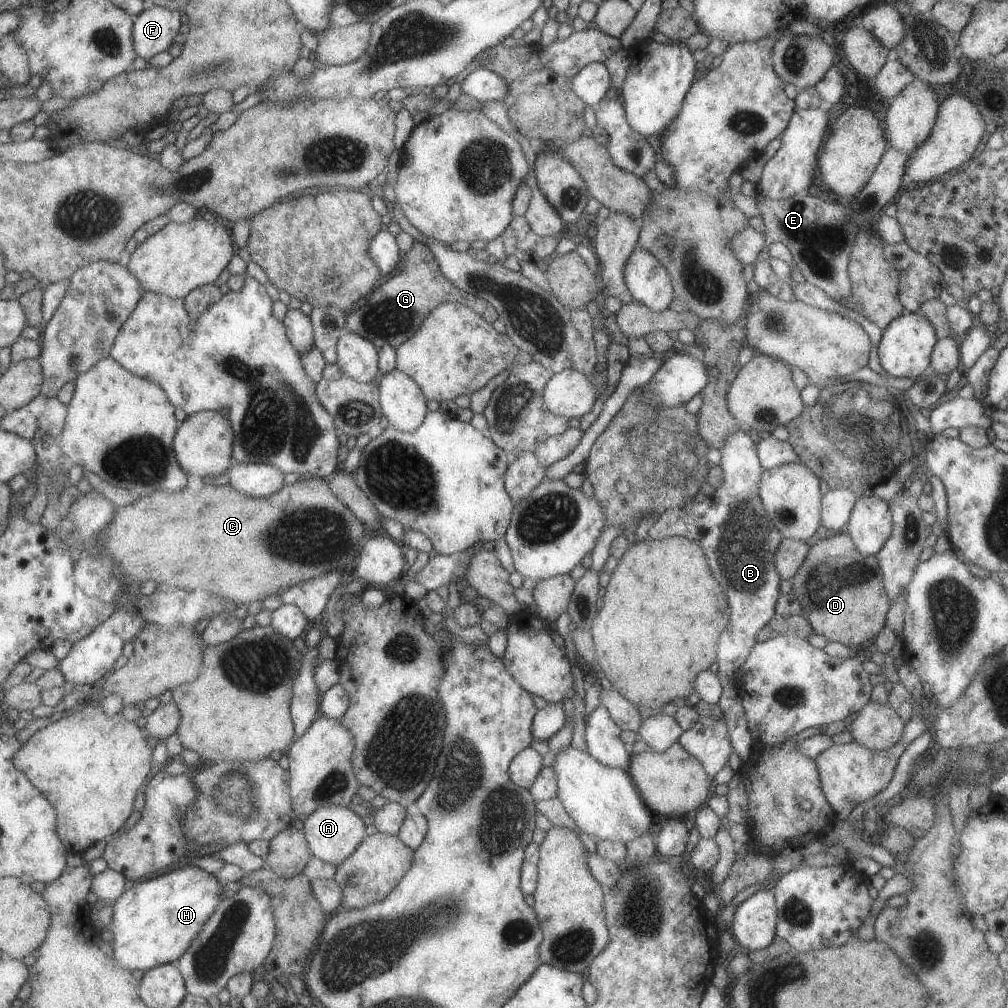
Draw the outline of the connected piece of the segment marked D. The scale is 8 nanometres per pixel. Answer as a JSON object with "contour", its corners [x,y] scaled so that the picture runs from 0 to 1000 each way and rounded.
{"contour":[[[840,528],[826,529],[802,543],[785,577],[784,587],[792,595],[806,627],[814,629],[822,638],[834,638],[848,646],[878,621],[878,608],[884,598],[876,583],[869,550],[856,552]]]}

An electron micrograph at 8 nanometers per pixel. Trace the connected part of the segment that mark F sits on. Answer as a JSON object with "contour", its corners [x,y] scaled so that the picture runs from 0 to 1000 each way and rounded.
{"contour":[[[151,4],[131,19],[131,41],[136,58],[146,60],[167,50],[180,26],[180,13]]]}

